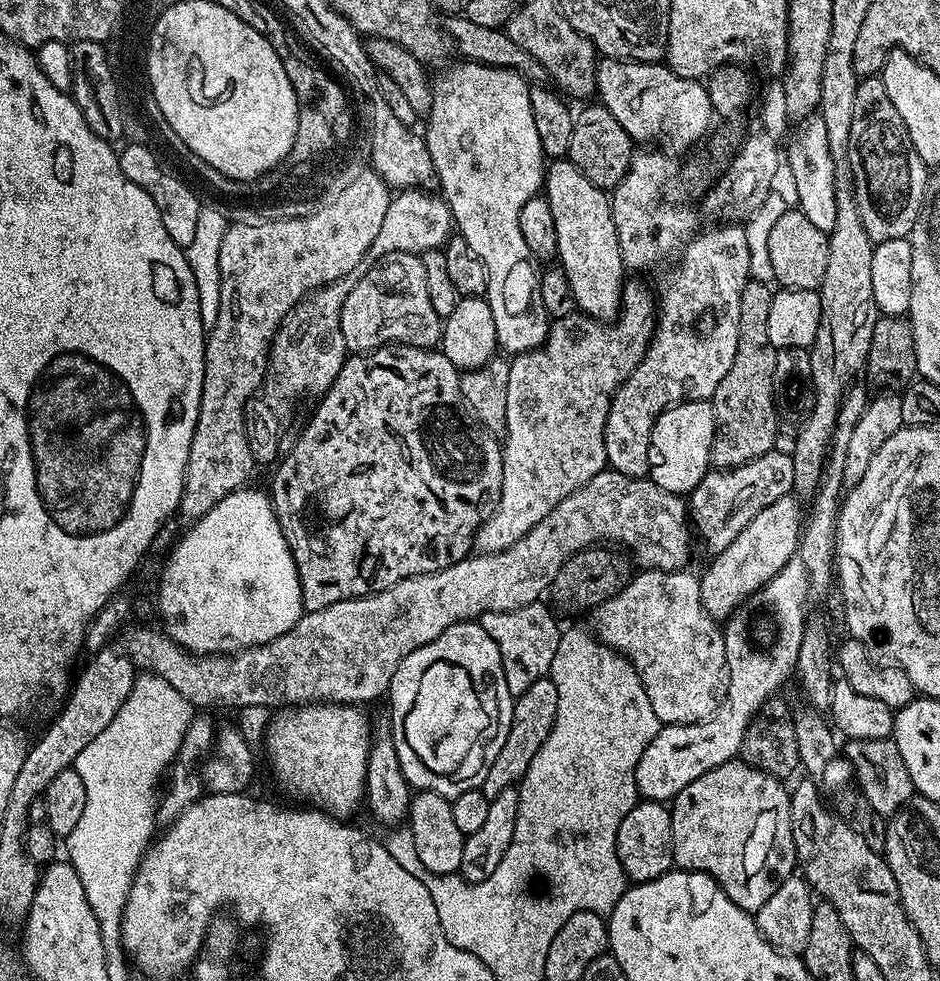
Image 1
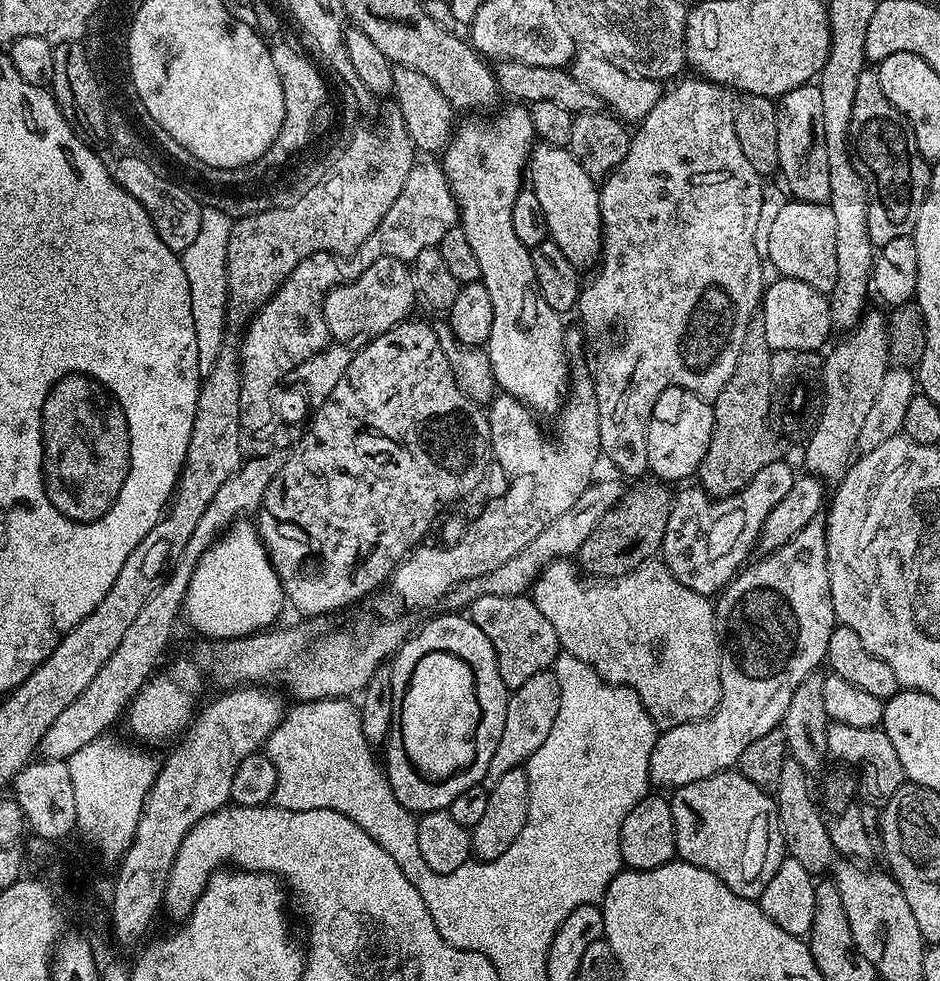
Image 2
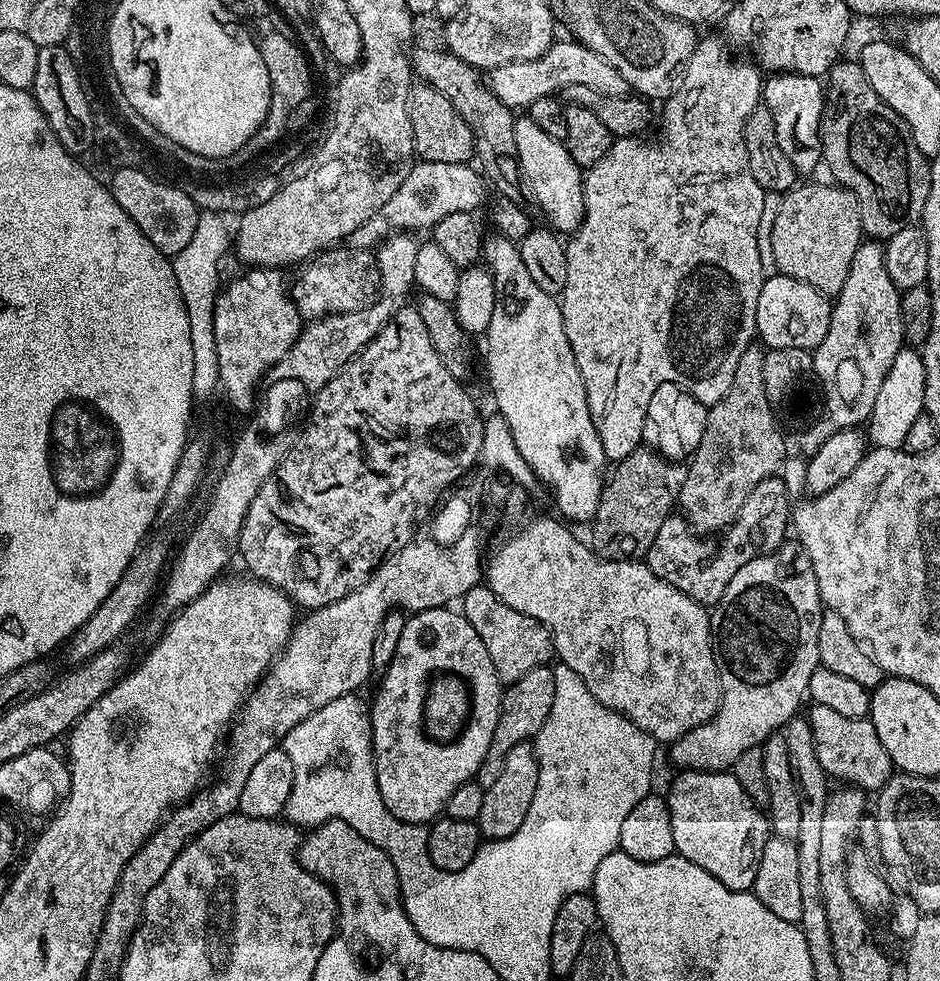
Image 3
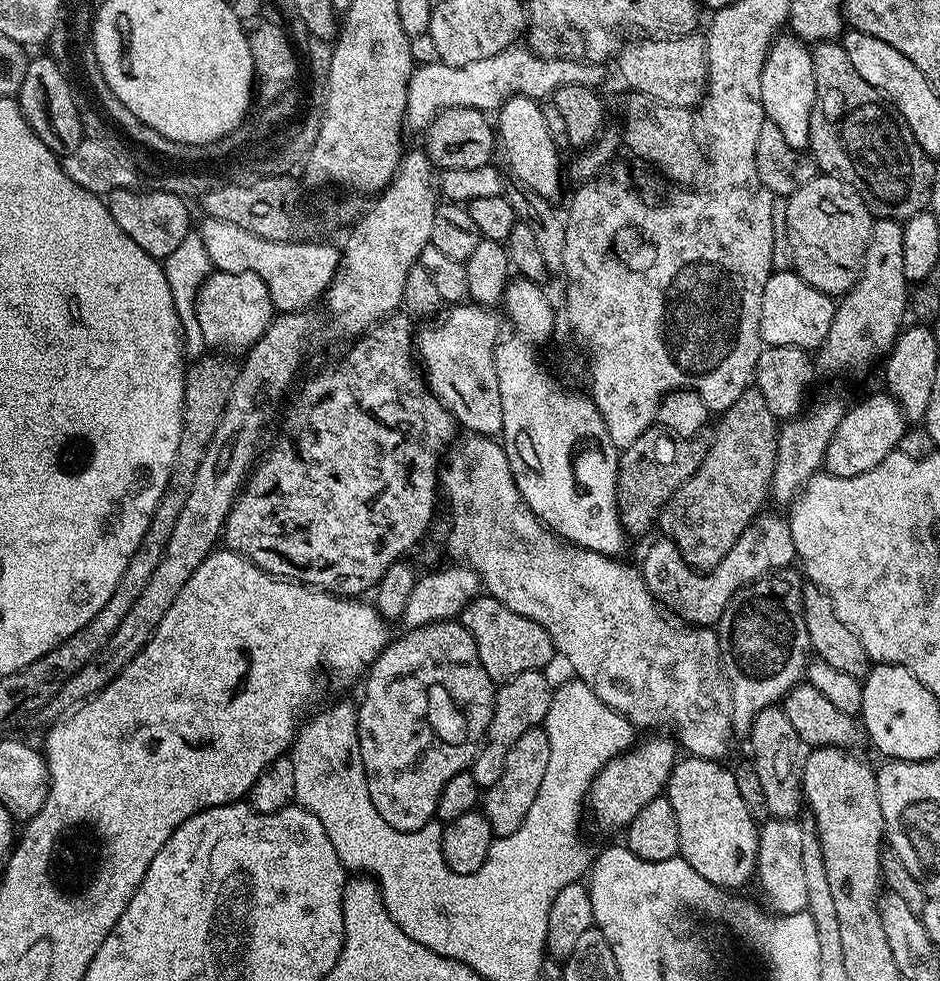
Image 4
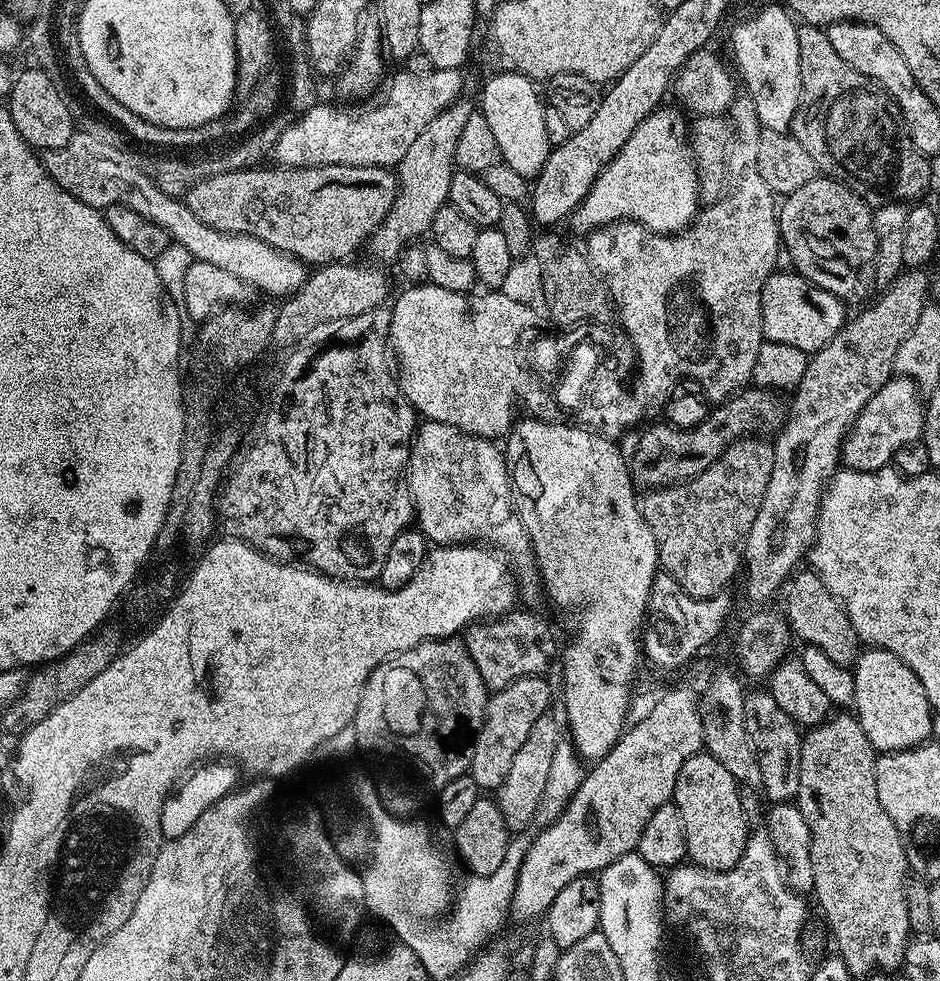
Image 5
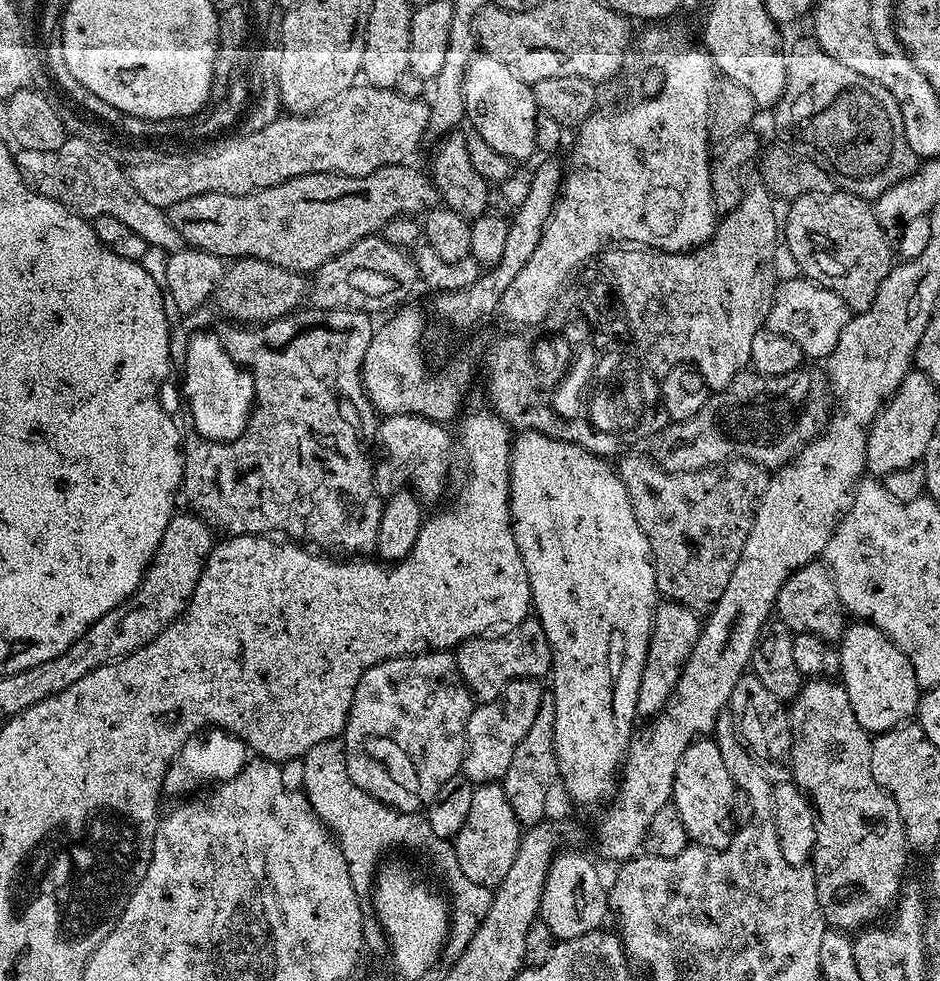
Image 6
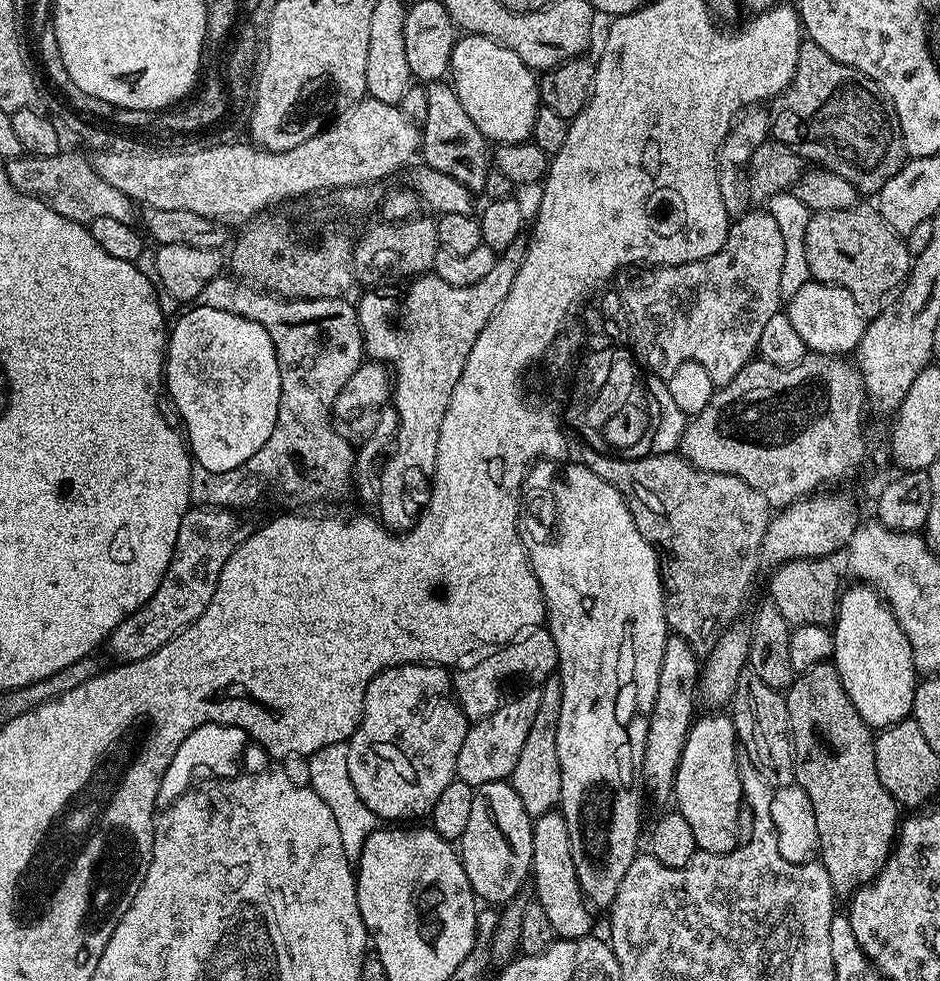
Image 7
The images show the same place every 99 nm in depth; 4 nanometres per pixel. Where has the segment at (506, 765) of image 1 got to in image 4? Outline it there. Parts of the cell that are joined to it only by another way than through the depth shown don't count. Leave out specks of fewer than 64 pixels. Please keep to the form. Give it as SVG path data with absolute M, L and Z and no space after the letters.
M543 671L523 672L512 680L503 681L497 687L496 701L494 702L494 714L490 718L490 726L486 730L488 736L484 740L484 745L479 745L474 759L470 765L470 771L478 786L482 790L492 788L498 778L502 778L502 770L506 766L506 754L526 730L538 728L543 725L546 714L550 710L554 684L544 677Z

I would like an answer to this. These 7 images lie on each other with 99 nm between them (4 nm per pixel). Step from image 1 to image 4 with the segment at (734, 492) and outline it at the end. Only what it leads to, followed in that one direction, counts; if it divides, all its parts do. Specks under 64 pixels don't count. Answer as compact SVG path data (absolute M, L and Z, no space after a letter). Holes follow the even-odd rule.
M767 514L755 516L748 523L747 530L740 535L739 542L733 546L730 554L726 554L726 558L716 568L703 574L682 559L673 540L659 539L649 546L648 553L644 556L644 568L642 567L644 581L657 601L669 600L672 604L680 604L676 612L681 617L677 617L692 626L719 625L724 609L737 599L738 594L765 579L773 570L787 569L784 567L791 560L793 563L797 559L788 520L785 517ZM744 587L746 588L743 590Z

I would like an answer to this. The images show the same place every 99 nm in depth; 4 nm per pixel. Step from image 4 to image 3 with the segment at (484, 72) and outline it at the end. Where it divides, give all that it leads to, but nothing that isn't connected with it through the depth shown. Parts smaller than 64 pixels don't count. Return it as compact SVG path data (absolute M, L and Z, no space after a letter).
M575 38L567 39L557 39L550 46L550 50L546 50L546 54L538 58L510 62L491 69L486 76L487 88L496 95L498 102L513 110L527 109L529 104L538 102L538 98L543 96L563 93L568 84L590 86L601 94L629 95L626 78L622 78L622 74L618 74L618 70L614 70L614 66L610 66L610 62L602 58L602 54L594 54L594 50L590 50Z

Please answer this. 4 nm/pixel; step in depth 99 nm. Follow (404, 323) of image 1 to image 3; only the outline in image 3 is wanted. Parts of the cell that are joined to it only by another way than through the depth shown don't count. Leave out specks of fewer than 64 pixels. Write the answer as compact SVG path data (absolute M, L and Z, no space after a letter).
M340 250L325 251L319 258L305 263L301 267L305 268L297 274L296 281L291 281L292 301L305 321L311 322L341 312L358 311L372 304L377 295L378 277L377 269L373 267L373 257L364 250L336 251Z

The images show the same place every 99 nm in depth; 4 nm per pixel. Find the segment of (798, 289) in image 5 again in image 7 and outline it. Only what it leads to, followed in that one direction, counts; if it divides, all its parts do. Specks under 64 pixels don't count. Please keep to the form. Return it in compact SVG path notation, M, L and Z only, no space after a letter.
M809 279L802 290L798 290L798 294L787 297L786 315L795 332L802 337L808 352L821 352L831 356L855 353L866 323L866 314L858 306L858 302L854 302L854 294L850 294L850 290L814 279Z

